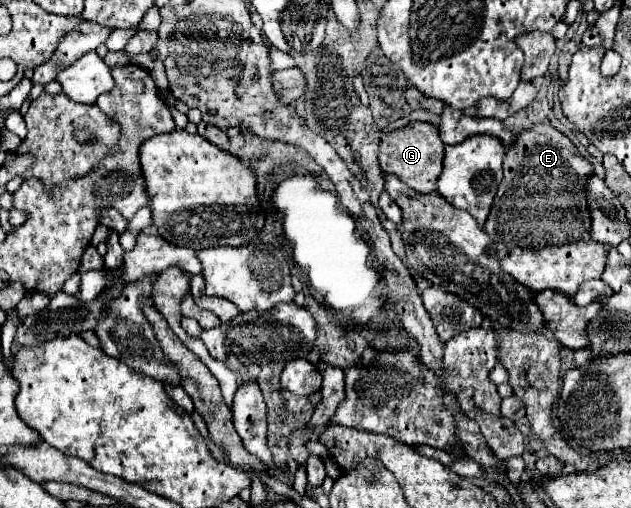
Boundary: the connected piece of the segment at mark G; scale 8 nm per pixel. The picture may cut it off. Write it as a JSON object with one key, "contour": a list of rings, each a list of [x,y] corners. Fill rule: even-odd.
{"contour":[[[413,121],[403,129],[395,129],[389,135],[381,137],[379,147],[379,165],[383,173],[399,175],[411,189],[419,193],[431,193],[437,189],[437,177],[443,169],[443,147],[445,143],[439,137],[439,127],[433,123]]]}

